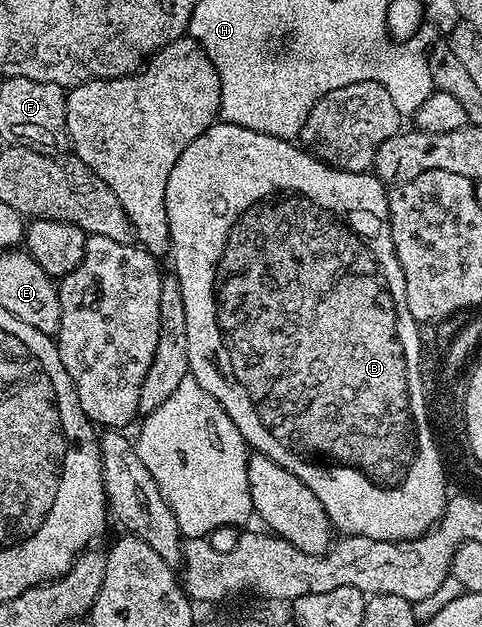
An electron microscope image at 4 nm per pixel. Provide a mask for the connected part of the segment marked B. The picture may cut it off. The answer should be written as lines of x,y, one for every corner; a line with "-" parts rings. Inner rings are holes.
218,120
203,132
187,148
183,148
183,156
175,160
175,168
171,168
171,177
167,180
167,220
169,221
169,241
171,243
171,259
173,258
173,270
177,283
181,285
181,295
183,296
183,308
187,312
187,360
189,361
189,373
192,378
199,380
203,392
212,396
218,404
231,416
231,420
239,428
239,432
245,437
246,443
256,453
266,454
275,464
287,468
315,496
319,496
319,504
327,512
329,521
342,535
352,536
362,534
371,540
387,540
388,542
400,542
403,538
417,538
425,534
442,521
445,509
441,507
441,466
437,466
437,454
433,454
433,442
429,442
429,430
425,422
425,410
421,410
421,391
427,388
427,381
421,375
421,358
423,351
421,348
421,331
419,324
411,316
409,311
409,293
405,287
405,277
403,268
395,256
395,244
391,240
391,224
389,223
389,190
386,183
382,182
376,174
366,172
356,174
346,170
337,170
322,162
320,158
314,156
308,149
294,144
287,138
276,138
263,132
255,132
251,128
243,128
239,124
231,124
224,120

